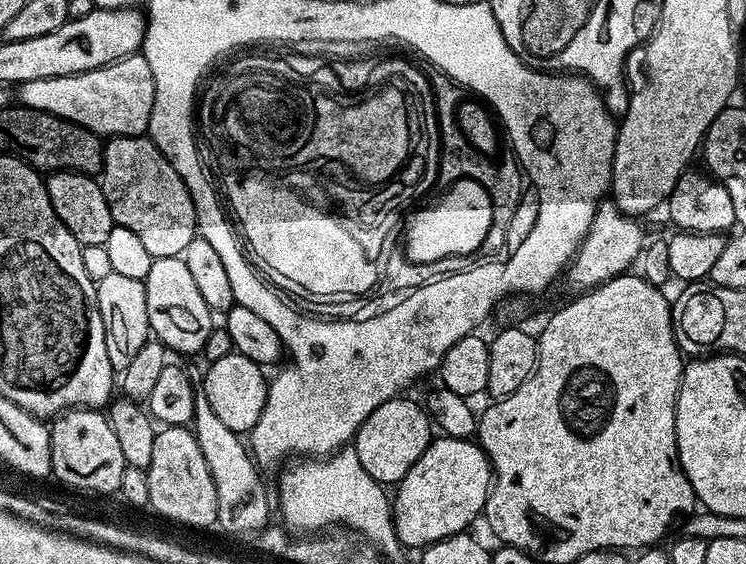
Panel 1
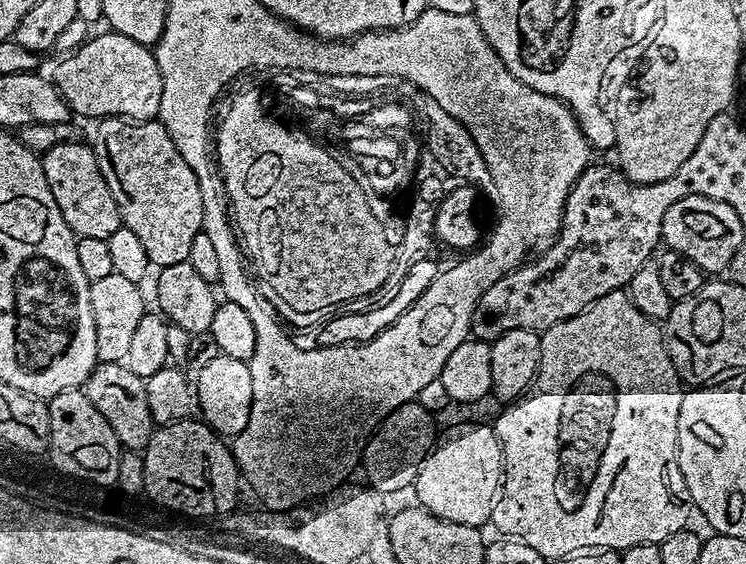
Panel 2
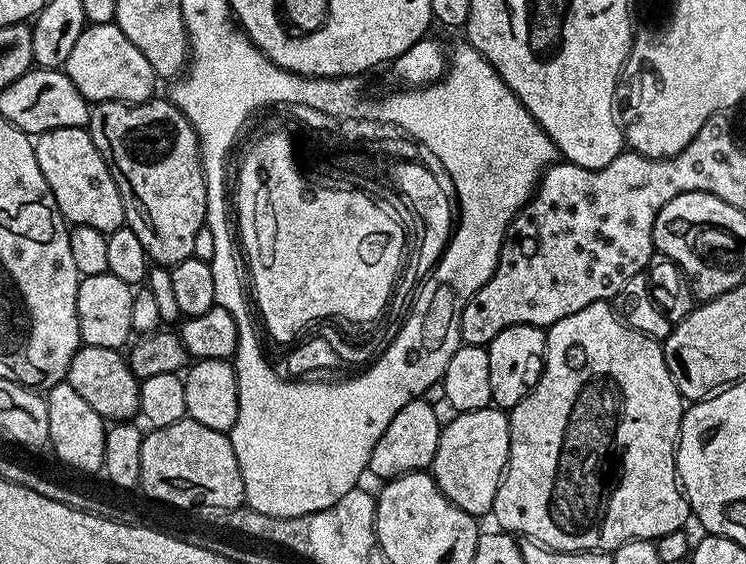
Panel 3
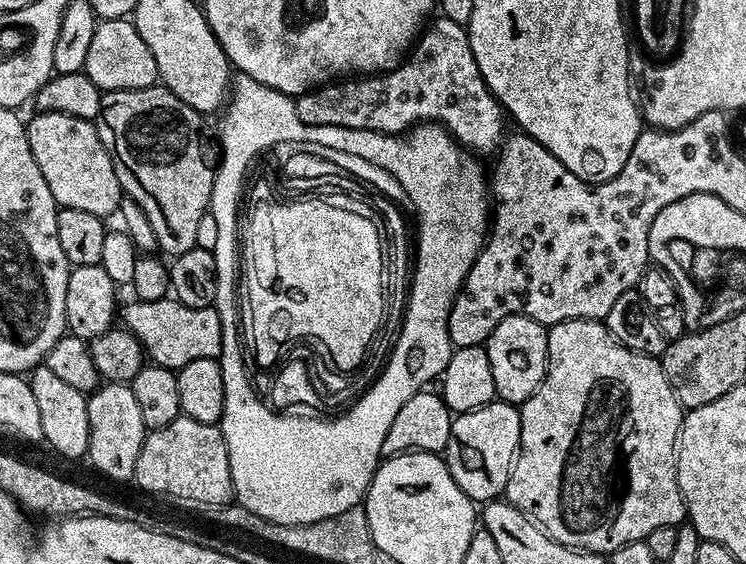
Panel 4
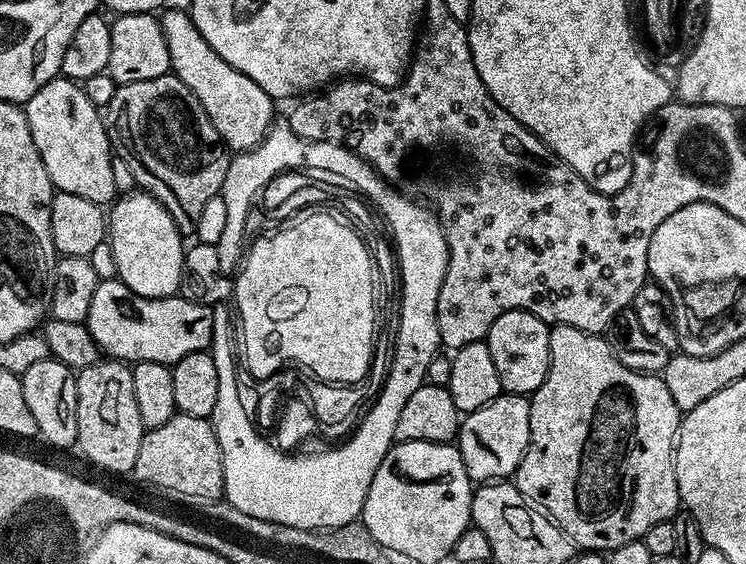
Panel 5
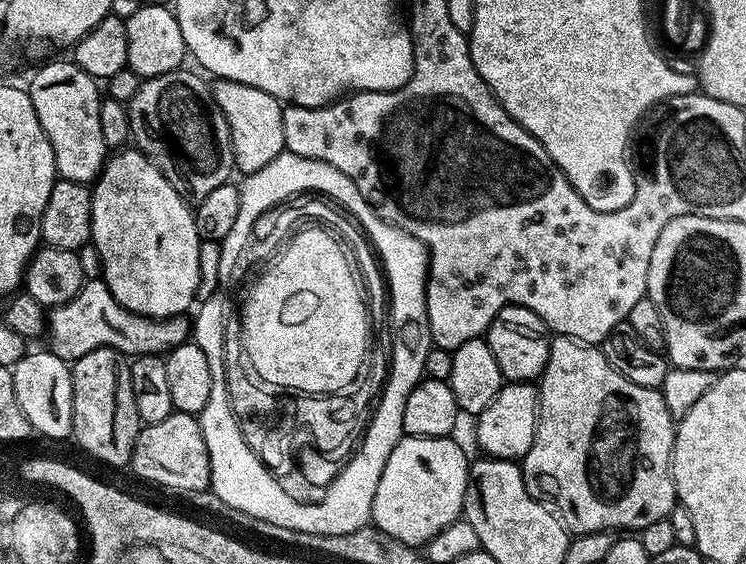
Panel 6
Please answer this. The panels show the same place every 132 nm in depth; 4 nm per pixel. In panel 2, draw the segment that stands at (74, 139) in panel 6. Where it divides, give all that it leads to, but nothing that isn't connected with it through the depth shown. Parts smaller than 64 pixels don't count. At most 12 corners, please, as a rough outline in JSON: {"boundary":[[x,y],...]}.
{"boundary":[[87,143],[43,153],[50,194],[77,238],[107,240],[120,211]]}

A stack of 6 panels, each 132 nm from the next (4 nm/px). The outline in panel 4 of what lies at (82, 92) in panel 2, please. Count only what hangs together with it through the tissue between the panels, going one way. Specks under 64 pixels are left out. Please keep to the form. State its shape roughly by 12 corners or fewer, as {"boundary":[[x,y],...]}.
{"boundary":[[128,18],[100,20],[83,73],[104,92],[150,88],[154,54]]}

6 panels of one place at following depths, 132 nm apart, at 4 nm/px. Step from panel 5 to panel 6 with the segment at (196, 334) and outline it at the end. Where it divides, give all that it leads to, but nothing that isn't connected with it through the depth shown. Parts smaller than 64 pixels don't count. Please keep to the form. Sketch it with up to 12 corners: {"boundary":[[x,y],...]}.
{"boundary":[[103,279],[46,316],[47,351],[69,362],[99,348],[166,354],[187,315],[152,320]]}

